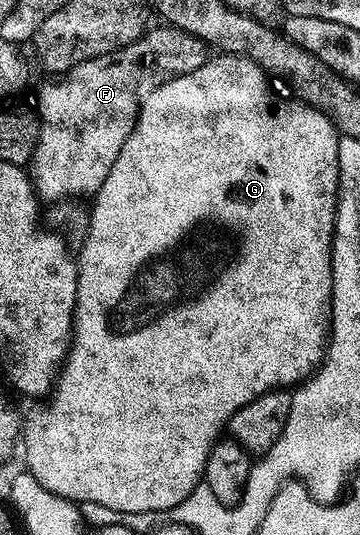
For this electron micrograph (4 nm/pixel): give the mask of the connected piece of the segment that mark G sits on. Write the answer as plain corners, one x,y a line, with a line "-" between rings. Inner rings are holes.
216,54
202,66
198,66
198,70
190,70
190,74
182,74
178,78
158,86
158,90
154,90
145,98
134,130
130,134
130,138
126,138
126,146
122,146
110,174
106,174
106,182
102,182
102,186
97,190
90,204
86,242
80,247
78,253
74,335
62,367
54,380
54,387
50,392
52,401
45,408
38,409
29,420
27,417
22,424
22,452
24,448
24,460
28,463
25,464
26,470
34,478
38,478
38,482
42,482
42,486
46,486
46,490
50,490
67,500
74,500
79,505
86,502
98,502
98,506
106,506
121,514
127,514
127,512
171,513
196,489
197,484
203,481
204,467
210,458
210,450
221,439
222,433
228,427
228,420
234,413
242,410
242,406
246,406
246,402
254,402
254,398
258,398
262,394
288,390
293,386
303,384
324,361
332,323
332,235
334,234
334,214
336,213
338,146
341,135
330,122
330,118
326,118
321,112
310,106
301,104
295,98
283,100
282,97
275,96
268,83
270,80
266,73
254,62
250,62
246,56

